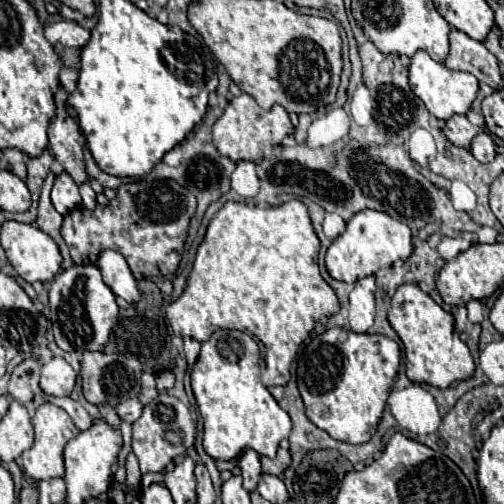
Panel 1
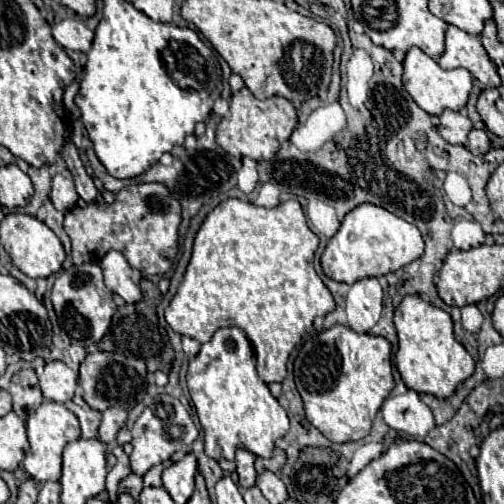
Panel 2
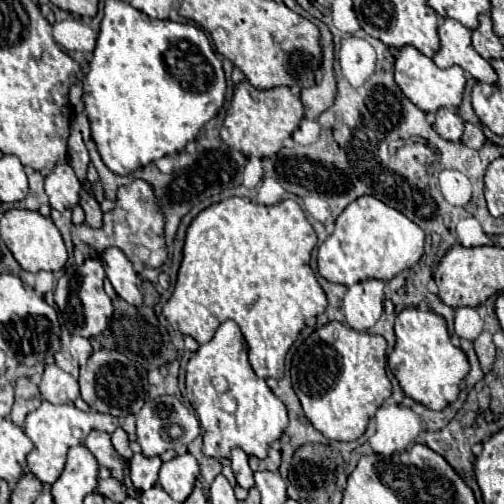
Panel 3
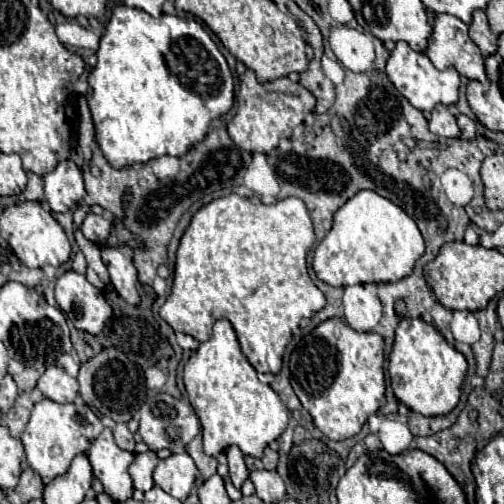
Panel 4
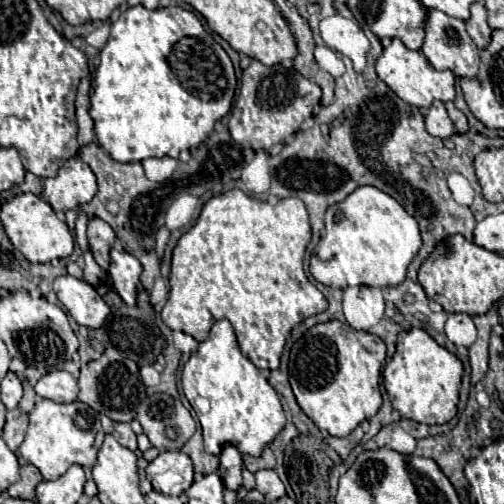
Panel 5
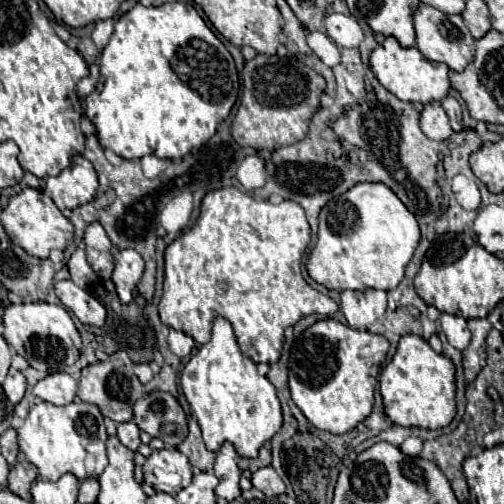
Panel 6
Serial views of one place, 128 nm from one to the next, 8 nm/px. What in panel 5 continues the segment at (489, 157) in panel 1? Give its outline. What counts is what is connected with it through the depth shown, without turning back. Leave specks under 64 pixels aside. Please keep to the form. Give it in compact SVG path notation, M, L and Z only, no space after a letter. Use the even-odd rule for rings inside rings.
M446 102L446 110L448 110L448 114L450 114L454 126L458 128L458 134L468 132L468 120L466 120L466 116L464 116L452 102Z

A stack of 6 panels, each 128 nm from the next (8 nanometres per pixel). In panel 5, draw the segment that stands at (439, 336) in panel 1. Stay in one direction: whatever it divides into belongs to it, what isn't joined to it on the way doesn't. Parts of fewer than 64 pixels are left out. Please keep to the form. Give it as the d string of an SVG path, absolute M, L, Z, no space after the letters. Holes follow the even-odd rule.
M410 328L398 334L396 352L384 368L384 386L392 406L402 418L424 424L444 424L456 416L462 374L462 362L454 352L440 346L426 330Z

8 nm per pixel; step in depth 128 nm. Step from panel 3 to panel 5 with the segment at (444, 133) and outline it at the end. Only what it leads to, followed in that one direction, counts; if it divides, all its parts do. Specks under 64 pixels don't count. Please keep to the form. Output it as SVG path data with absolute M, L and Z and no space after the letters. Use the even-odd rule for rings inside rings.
M434 100L432 106L428 108L428 114L426 114L426 130L432 134L432 136L438 136L438 138L448 138L452 136L456 130L454 130L454 124L444 108L444 104L440 100Z

